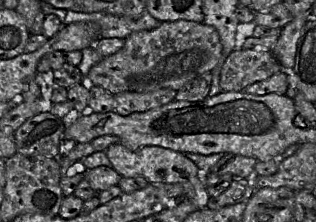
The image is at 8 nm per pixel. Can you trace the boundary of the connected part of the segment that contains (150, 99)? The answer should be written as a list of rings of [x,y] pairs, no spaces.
[[[170,88],[150,92],[122,92],[115,95],[115,112],[128,116],[136,112],[166,105],[176,99],[177,91]]]

